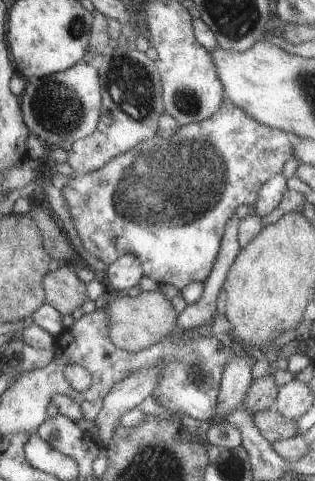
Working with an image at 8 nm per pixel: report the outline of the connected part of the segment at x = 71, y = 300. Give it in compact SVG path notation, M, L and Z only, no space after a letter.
M61 264L54 272L48 271L42 279L45 302L51 304L60 314L79 313L79 309L88 301L87 284L83 283L70 264Z

